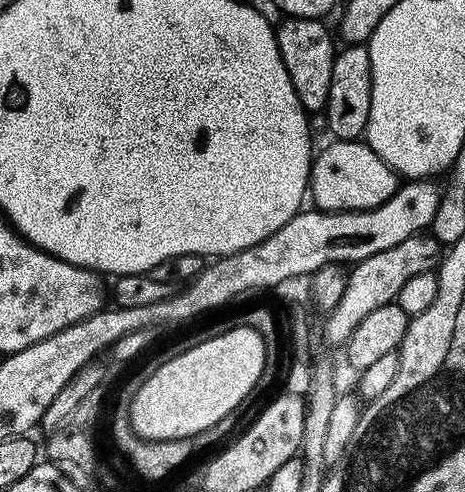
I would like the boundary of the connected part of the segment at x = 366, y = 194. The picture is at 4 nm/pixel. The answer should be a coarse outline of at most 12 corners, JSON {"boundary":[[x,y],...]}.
{"boundary":[[334,141],[310,164],[320,211],[367,211],[400,176],[365,141]]}

